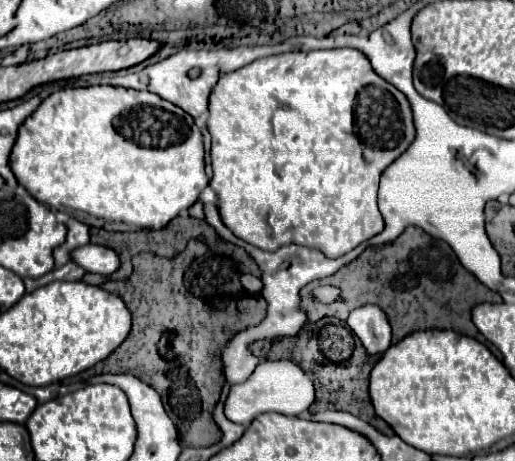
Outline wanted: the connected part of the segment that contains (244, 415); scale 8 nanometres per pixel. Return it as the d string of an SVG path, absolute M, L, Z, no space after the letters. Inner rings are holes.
M265 360L253 370L247 382L229 388L223 412L235 424L247 424L261 412L299 416L313 404L313 398L313 382L297 364L293 364L291 360Z

